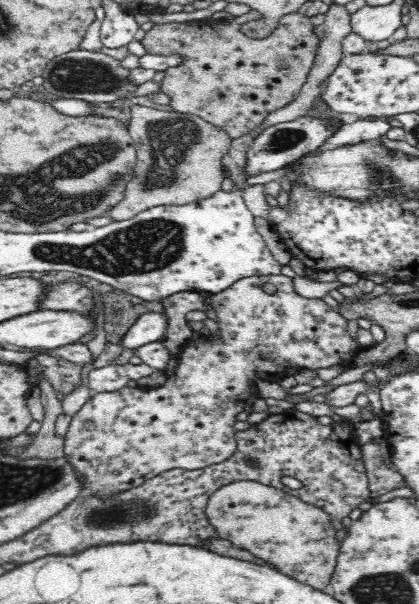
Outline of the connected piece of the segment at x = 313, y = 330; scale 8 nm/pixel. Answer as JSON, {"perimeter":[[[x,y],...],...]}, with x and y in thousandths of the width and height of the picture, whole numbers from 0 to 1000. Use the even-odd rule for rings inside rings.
{"perimeter":[[[675,454],[582,459],[542,478],[504,487],[499,503],[513,513],[527,558],[501,556],[437,578],[425,588],[427,604],[401,619],[389,637],[301,639],[274,649],[224,651],[208,669],[172,689],[153,722],[153,757],[191,786],[203,820],[255,828],[406,776],[463,778],[527,767],[563,747],[561,690],[597,682],[618,657],[613,627],[663,634],[683,621],[699,621],[718,611],[838,606],[862,578],[842,551],[842,535],[780,505],[771,493],[737,495],[714,488],[695,462]],[[630,469],[656,472],[659,483],[628,482],[623,472]]]}

